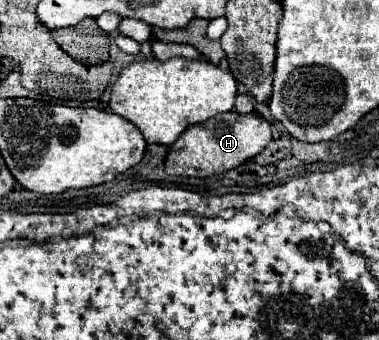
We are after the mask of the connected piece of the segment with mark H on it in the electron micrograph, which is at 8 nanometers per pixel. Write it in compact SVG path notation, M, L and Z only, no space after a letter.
M236 111L220 113L218 117L188 127L168 149L164 169L168 175L182 177L208 177L214 173L224 173L258 155L270 141L270 123L262 115L240 115Z

